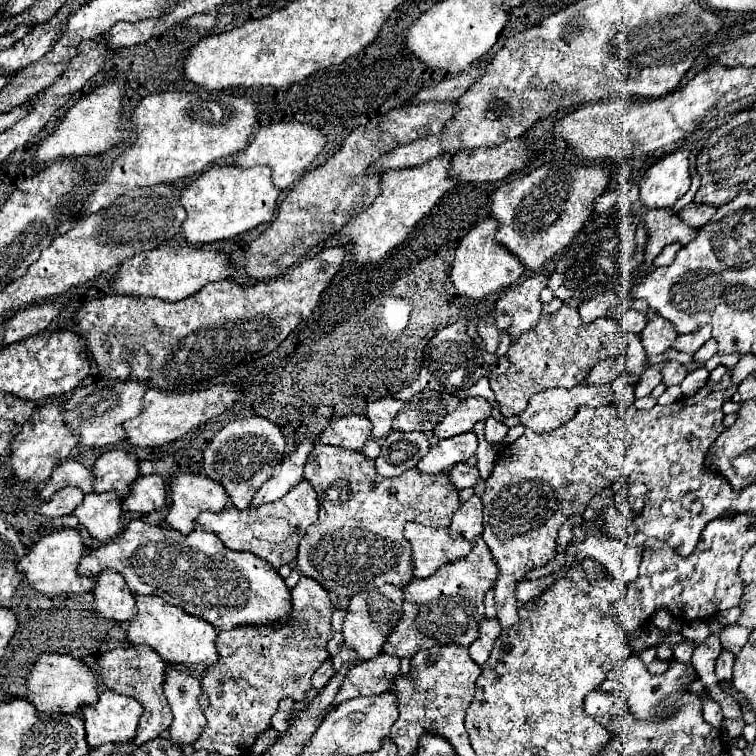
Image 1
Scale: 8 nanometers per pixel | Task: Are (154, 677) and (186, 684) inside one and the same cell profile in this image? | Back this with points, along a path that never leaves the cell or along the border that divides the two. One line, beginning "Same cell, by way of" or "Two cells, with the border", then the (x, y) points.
Two cells, with the border (167, 664), (163, 692), (166, 696), (166, 699), (168, 700), (169, 706), (171, 707), (173, 713), (173, 723), (167, 733)

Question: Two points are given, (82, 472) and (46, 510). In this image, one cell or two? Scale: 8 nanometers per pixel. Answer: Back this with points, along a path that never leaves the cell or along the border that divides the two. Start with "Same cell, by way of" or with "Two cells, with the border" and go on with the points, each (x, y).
Two cells, with the border (41, 502), (48, 502), (58, 491), (60, 491), (60, 489), (63, 489), (67, 486), (80, 487), (80, 489), (85, 494)

